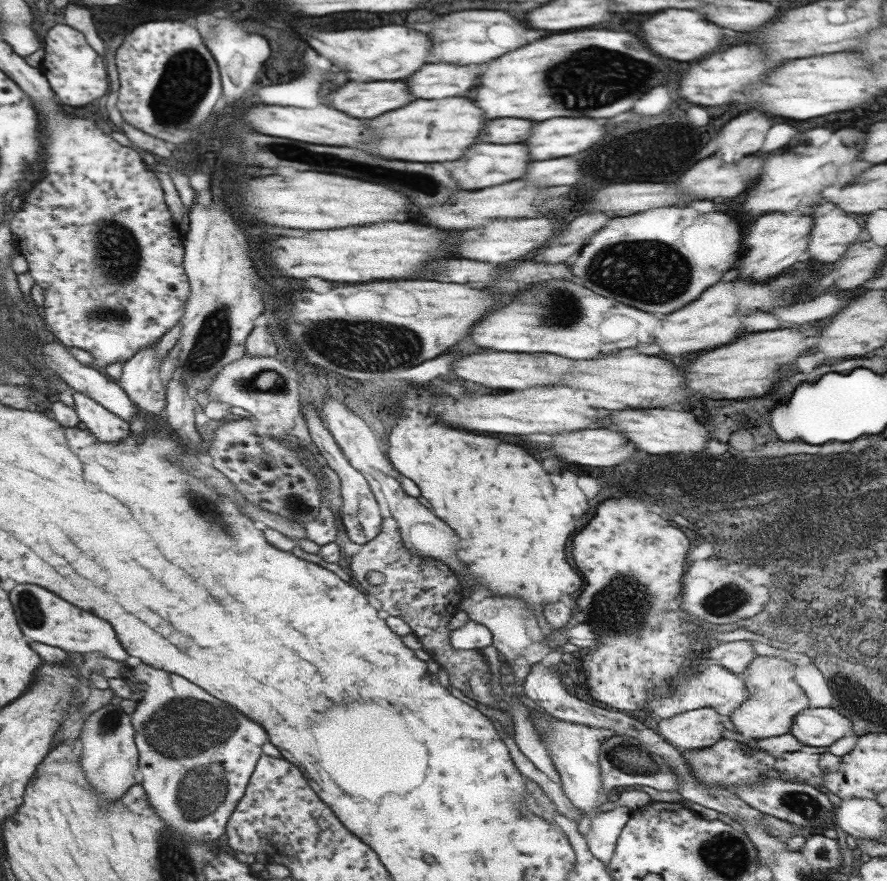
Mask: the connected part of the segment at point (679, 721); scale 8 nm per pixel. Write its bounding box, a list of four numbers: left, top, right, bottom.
[656,707,725,752]

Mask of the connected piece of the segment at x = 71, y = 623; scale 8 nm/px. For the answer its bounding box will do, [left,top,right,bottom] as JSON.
[12,584,130,662]

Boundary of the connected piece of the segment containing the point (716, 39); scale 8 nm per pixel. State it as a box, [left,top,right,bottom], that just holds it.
[640,10,722,62]

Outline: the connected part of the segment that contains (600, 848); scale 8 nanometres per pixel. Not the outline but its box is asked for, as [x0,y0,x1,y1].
[585,806,631,864]

